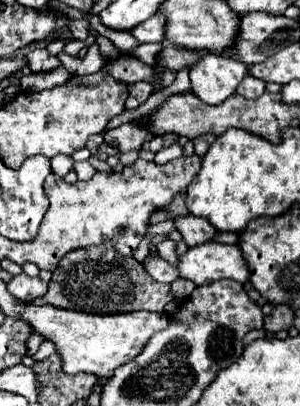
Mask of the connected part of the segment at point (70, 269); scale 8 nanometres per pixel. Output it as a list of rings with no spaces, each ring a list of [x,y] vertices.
[[[104,242],[102,246],[78,248],[66,254],[66,258],[62,258],[58,268],[52,272],[48,292],[34,302],[92,314],[120,314],[134,310],[164,312],[164,306],[172,300],[174,296],[168,284],[156,282],[138,260],[124,258],[112,242]]]

